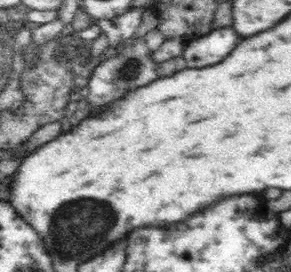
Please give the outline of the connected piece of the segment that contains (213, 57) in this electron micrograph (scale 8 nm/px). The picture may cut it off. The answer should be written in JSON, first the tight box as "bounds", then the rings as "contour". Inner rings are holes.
{"bounds":[183,26,240,67],"contour":[[[232,26],[208,31],[205,35],[190,40],[183,49],[188,67],[208,67],[220,63],[240,41]]]}

